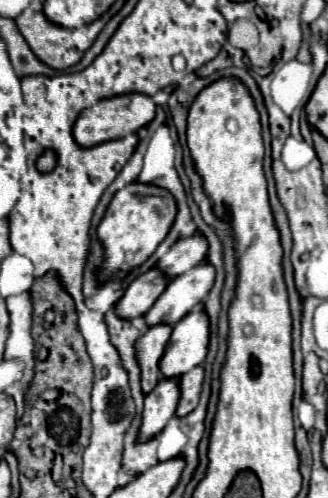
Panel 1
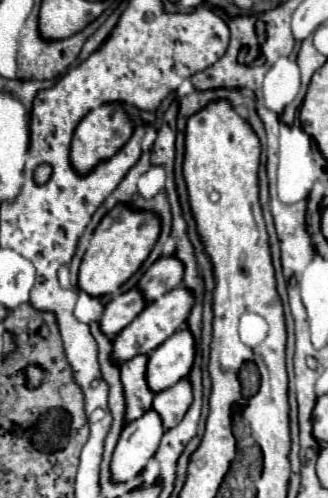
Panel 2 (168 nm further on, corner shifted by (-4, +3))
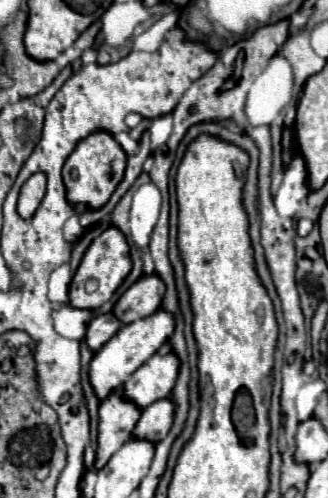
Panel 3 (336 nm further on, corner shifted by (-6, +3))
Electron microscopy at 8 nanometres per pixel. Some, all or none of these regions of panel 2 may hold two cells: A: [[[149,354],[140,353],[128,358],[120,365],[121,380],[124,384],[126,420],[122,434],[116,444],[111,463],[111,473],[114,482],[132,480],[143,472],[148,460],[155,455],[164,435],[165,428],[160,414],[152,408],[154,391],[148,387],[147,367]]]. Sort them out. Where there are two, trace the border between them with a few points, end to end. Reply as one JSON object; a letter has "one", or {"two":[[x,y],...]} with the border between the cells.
{"A":{"two":[[151,408],[138,417],[125,424]]}}

